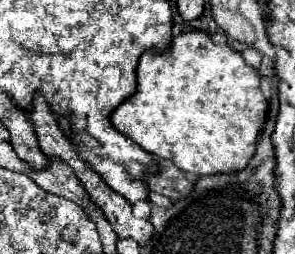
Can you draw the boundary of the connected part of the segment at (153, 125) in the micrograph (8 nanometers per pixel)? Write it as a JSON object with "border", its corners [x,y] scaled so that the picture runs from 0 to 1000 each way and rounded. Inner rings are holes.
{"border":[[[627,122],[580,154],[566,193],[492,201],[464,264],[464,358],[376,453],[383,500],[451,547],[498,602],[586,634],[614,673],[722,689],[824,665],[864,602],[871,531],[892,508],[905,390],[878,350],[871,280],[831,248],[817,209],[742,185],[695,122]]]}

